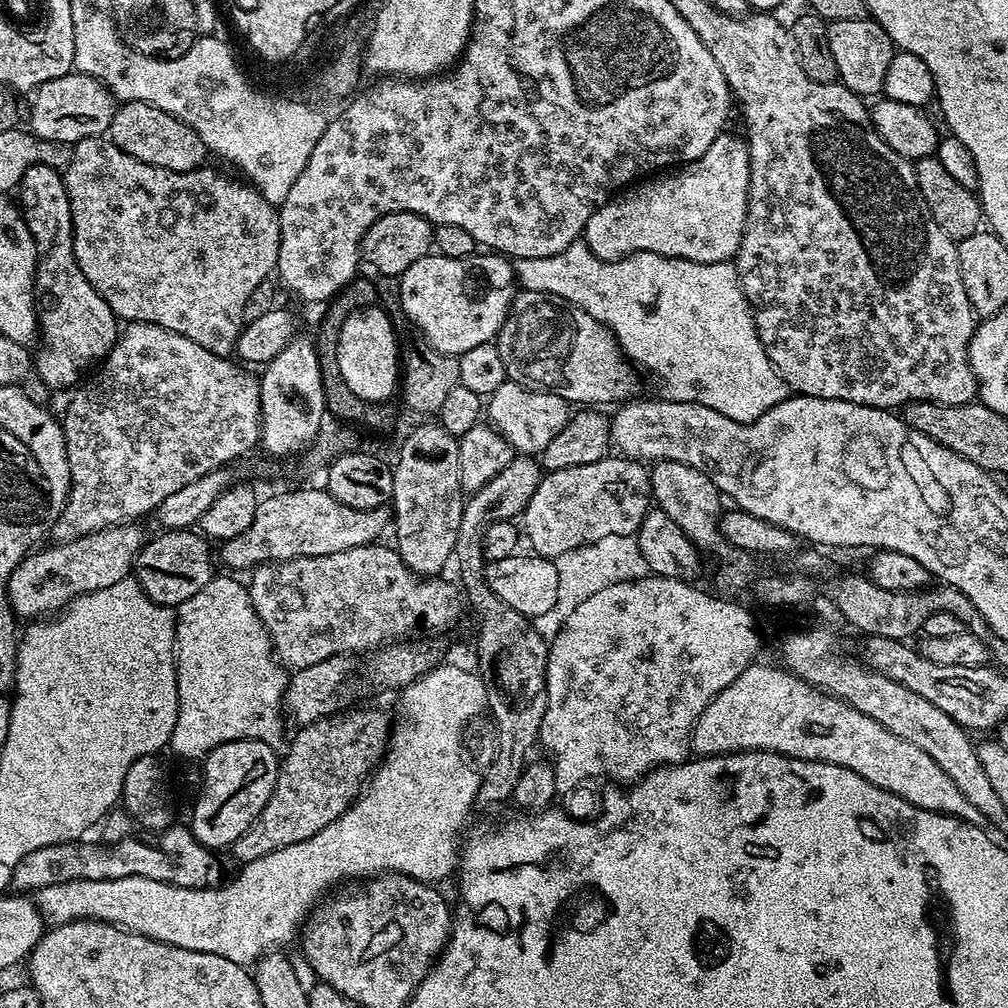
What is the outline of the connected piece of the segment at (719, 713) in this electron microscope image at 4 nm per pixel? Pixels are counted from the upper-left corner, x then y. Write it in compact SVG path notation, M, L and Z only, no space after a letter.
M753 662L749 668L742 670L742 674L738 674L738 678L734 678L734 682L730 682L730 686L726 686L726 690L719 692L710 702L710 706L702 710L692 731L691 751L697 757L724 756L728 752L777 752L799 760L821 760L846 766L854 770L854 774L862 774L866 782L874 782L874 786L900 796L919 808L944 812L947 816L958 817L959 820L976 822L981 819L978 810L974 810L974 806L970 806L970 802L962 798L958 786L950 782L942 766L938 766L938 762L934 762L930 754L918 750L914 742L898 738L898 734L890 734L886 726L878 726L878 722L874 722L874 718L866 718L862 710L854 710L854 706L806 683L787 668L771 668L768 664L760 663Z

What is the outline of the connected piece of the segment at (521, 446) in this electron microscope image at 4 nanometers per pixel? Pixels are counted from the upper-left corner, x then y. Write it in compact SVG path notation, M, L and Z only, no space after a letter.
M510 379L504 381L494 394L486 400L486 420L506 442L520 454L533 458L550 446L551 440L566 426L570 415L569 401L553 392L543 392L516 384Z

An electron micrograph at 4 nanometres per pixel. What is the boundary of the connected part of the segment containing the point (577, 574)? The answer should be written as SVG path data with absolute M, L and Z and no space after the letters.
M610 534L586 546L560 554L554 558L558 575L557 601L545 613L533 617L533 624L539 636L546 641L553 640L574 611L591 595L618 582L641 580L650 574L646 558L638 547L635 535Z

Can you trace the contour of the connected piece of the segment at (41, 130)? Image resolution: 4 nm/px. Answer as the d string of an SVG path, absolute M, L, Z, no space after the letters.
M75 70L62 78L50 78L50 82L35 89L32 98L32 113L26 116L27 127L38 138L70 145L91 136L104 136L111 129L118 107L106 85L85 72Z

